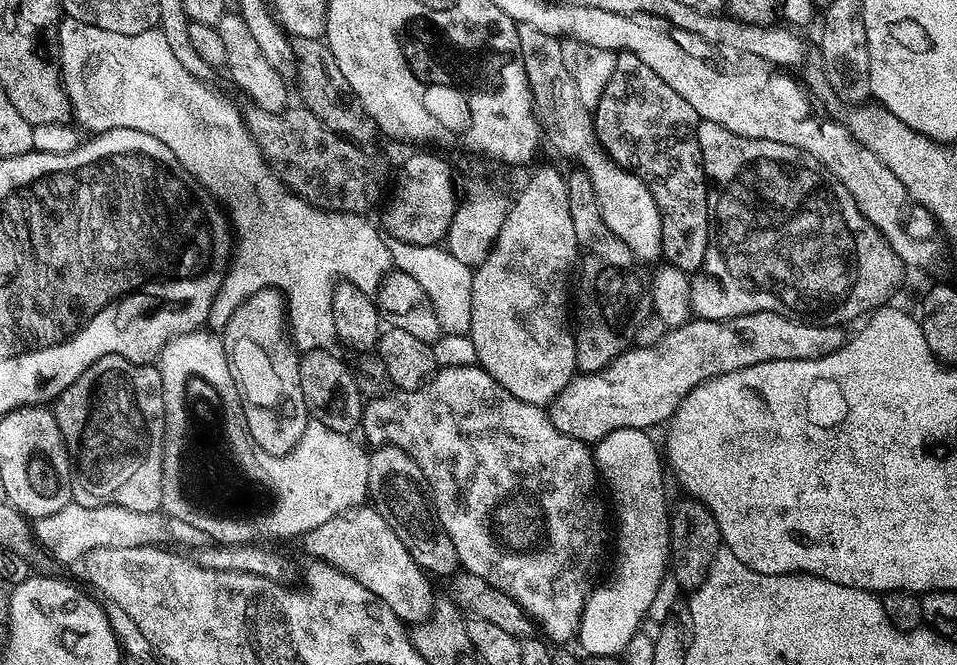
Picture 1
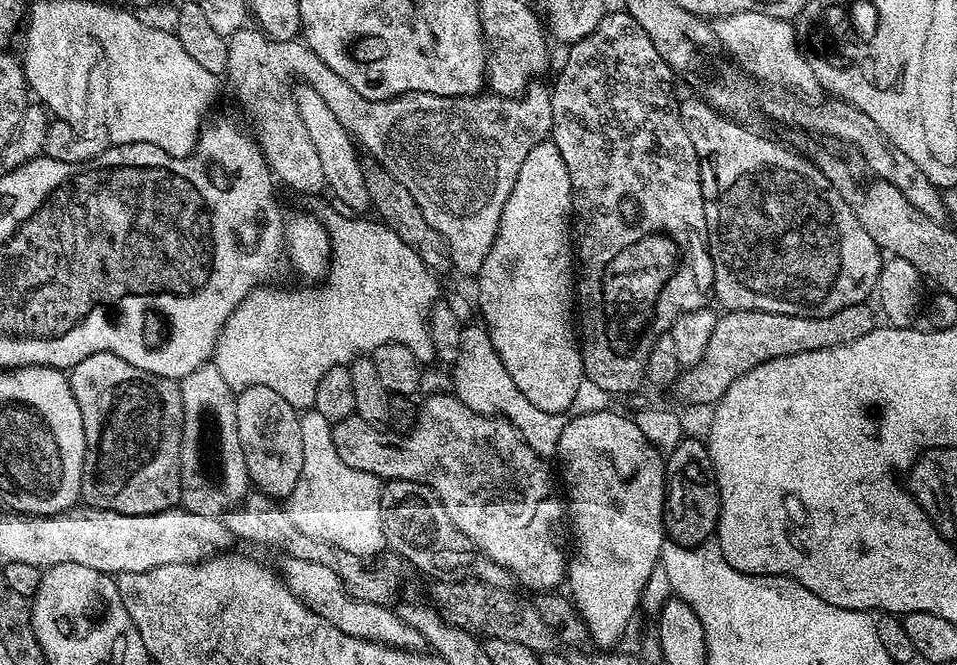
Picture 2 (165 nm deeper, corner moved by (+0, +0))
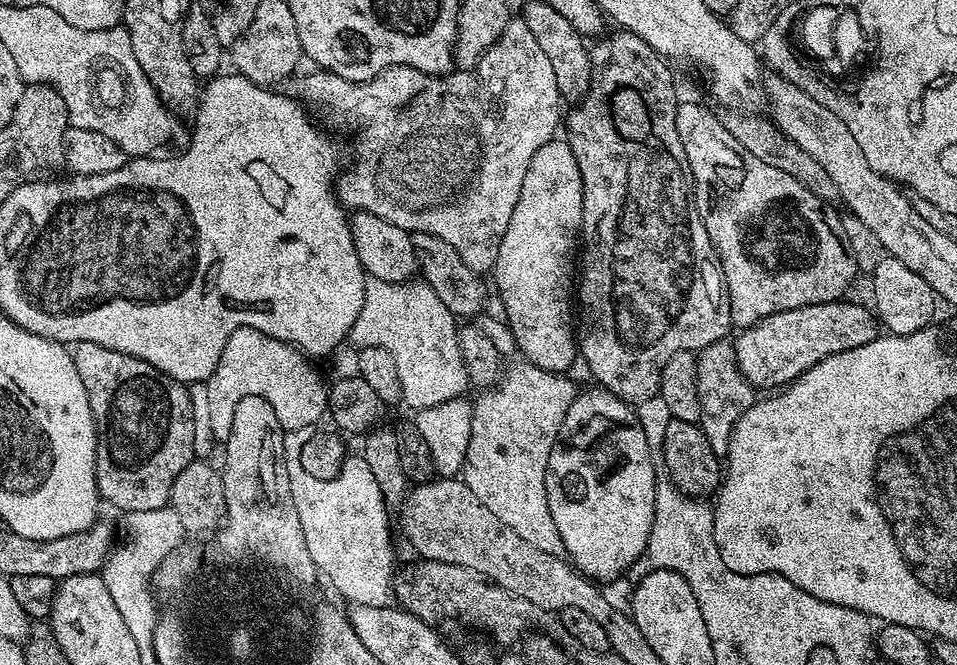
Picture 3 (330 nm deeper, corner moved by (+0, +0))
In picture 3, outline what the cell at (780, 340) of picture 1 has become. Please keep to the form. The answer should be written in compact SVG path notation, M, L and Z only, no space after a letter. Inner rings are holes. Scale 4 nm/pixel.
M848 299L770 314L757 324L743 329L739 333L740 337L734 340L738 370L742 370L744 377L757 390L780 390L810 370L810 366L822 362L822 358L830 358L830 354L842 354L842 350L854 350L854 346L866 346L866 342L874 342L878 335L875 311Z

